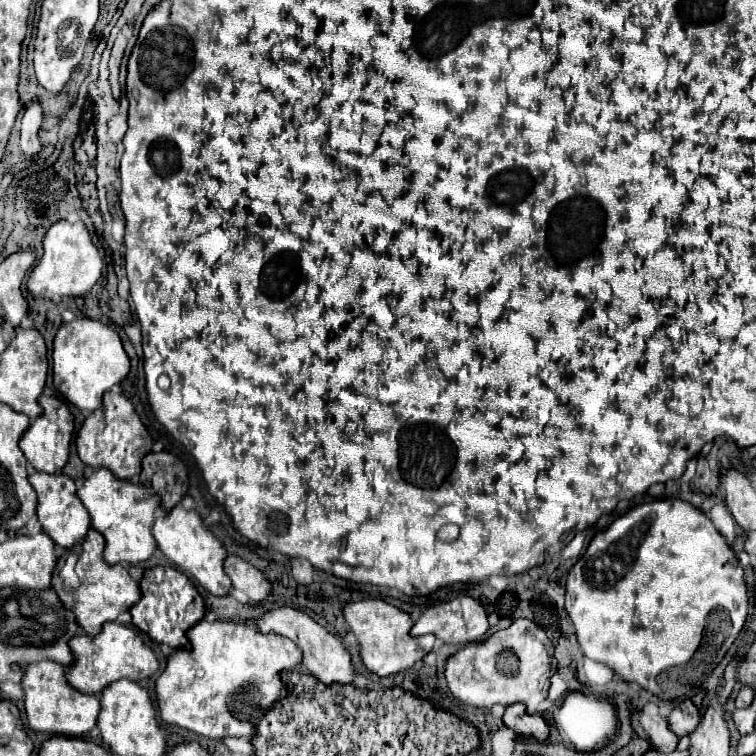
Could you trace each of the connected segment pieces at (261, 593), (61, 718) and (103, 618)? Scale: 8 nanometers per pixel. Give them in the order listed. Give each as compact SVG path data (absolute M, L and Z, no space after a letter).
M229 555L225 559L223 567L225 567L225 573L229 575L229 579L233 581L233 587L247 593L251 601L263 601L267 597L271 585L259 569L255 569L253 565L249 565L247 561L243 561L241 557L235 557L235 555Z
M39 661L25 667L13 665L13 671L21 673L21 685L25 691L25 715L27 723L35 731L47 731L47 733L63 733L63 735L83 735L97 723L97 711L99 703L95 695L83 695L81 691L73 689L67 679L65 671L57 663Z
M91 527L85 541L81 543L81 555L75 565L75 573L79 575L81 585L77 589L77 599L73 597L71 601L71 613L75 615L79 629L83 629L87 635L97 635L97 631L101 631L101 623L115 621L119 613L127 611L141 599L139 583L129 577L127 567L107 565L103 561L103 545L105 539L101 539L101 535L97 535L97 531Z

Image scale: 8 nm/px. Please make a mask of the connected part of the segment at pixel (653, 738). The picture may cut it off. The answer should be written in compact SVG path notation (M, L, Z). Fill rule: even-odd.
M647 703L645 709L635 711L631 715L631 727L659 753L671 753L677 747L679 739L673 735L673 731L669 731L667 717L659 713L659 707L655 703Z

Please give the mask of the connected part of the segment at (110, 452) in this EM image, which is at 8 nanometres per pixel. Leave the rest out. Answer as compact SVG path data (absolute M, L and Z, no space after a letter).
M107 391L103 395L103 405L99 409L95 409L91 413L91 417L87 417L77 433L75 439L75 447L77 447L77 455L79 459L97 469L97 467L105 467L109 469L117 479L133 479L135 475L139 475L141 471L141 459L151 451L153 441L145 429L145 425L141 423L139 415L135 413L131 401L125 395L115 395L111 391Z

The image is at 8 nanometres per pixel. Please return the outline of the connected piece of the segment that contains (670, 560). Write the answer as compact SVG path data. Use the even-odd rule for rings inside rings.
M661 499L661 501L651 501L651 503L633 507L631 511L627 511L623 517L615 519L607 529L599 531L591 539L587 551L579 557L579 561L571 567L571 571L567 575L565 609L575 625L575 635L577 635L577 641L579 641L585 657L611 667L625 681L639 683L643 689L657 695L661 701L673 701L677 697L689 695L697 685L701 685L703 679L719 665L719 661L723 659L727 649L733 645L733 641L735 641L737 633L741 631L745 617L747 617L747 587L745 587L743 569L739 567L739 559L735 557L733 549L725 543L721 533L715 529L711 519L687 501Z

